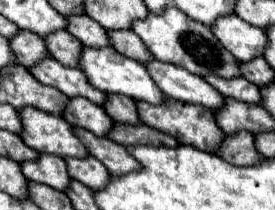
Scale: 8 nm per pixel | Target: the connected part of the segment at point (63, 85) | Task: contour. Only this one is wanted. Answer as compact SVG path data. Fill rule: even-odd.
M47 58L29 70L37 80L41 80L41 84L53 86L69 98L83 96L83 98L95 102L97 106L103 106L107 102L107 94L93 88L91 82L87 80L87 76L79 68L67 68L67 66L59 64L55 58Z

